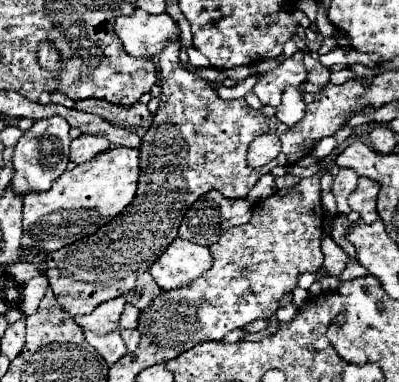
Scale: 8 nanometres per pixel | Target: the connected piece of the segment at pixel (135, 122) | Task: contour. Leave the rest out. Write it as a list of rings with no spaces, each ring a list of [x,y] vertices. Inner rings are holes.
[[[88,98],[88,100],[78,100],[76,102],[76,108],[82,110],[82,112],[92,112],[92,114],[98,114],[100,118],[108,120],[110,124],[116,124],[116,126],[128,126],[128,128],[140,128],[144,126],[152,114],[150,110],[136,102],[136,104],[130,104],[130,106],[116,106],[116,104],[110,104],[106,100],[96,100],[96,98]]]

